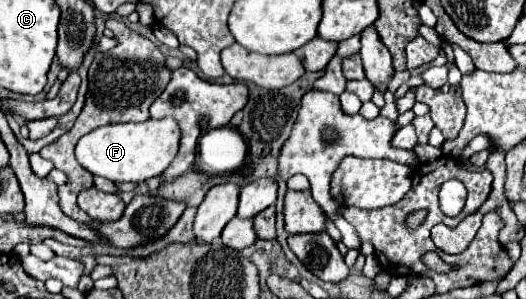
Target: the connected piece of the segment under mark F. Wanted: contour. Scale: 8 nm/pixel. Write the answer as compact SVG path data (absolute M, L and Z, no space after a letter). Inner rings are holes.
M163 118L163 120L145 120L141 124L107 124L99 126L93 132L85 134L77 146L75 146L75 156L77 162L89 170L93 176L103 176L113 182L143 182L147 178L159 176L175 158L179 148L179 126L173 118Z

